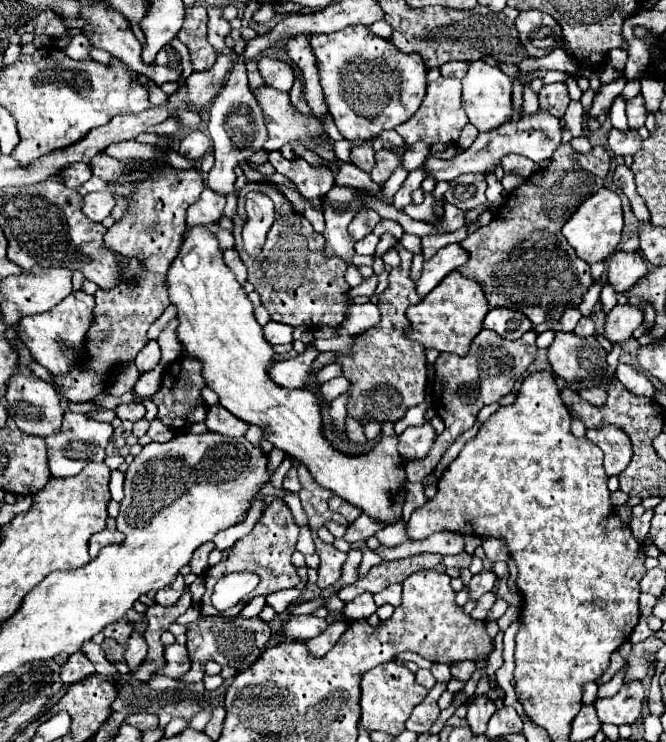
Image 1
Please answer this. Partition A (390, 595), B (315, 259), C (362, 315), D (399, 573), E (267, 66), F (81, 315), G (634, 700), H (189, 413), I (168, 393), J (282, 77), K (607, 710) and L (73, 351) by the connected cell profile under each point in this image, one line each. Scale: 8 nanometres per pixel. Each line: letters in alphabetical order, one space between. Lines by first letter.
A
B
C
D
E J
F L
G K
H I

